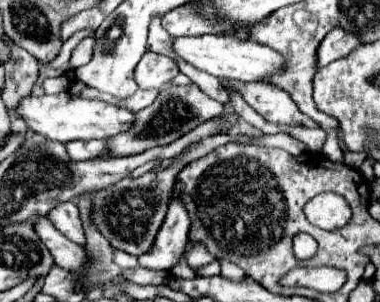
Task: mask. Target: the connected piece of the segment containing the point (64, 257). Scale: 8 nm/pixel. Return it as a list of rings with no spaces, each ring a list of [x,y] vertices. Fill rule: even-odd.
[[[33,217],[31,221],[35,227],[35,233],[43,241],[43,245],[51,251],[51,255],[59,267],[63,267],[67,271],[75,271],[75,269],[79,269],[79,265],[83,265],[85,253],[83,253],[81,245],[67,241],[67,237],[63,233],[59,233],[47,217]]]

